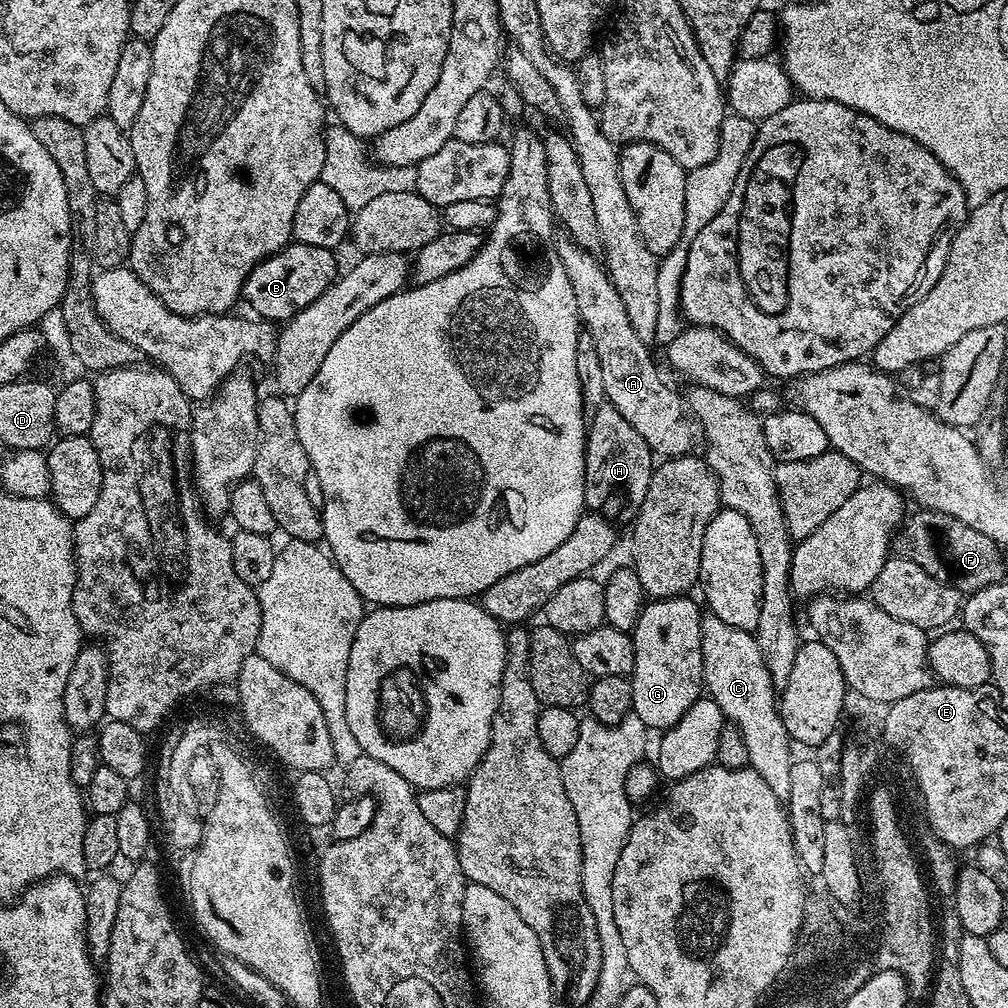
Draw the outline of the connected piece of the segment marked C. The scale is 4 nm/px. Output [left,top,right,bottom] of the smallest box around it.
[700,614,794,802]

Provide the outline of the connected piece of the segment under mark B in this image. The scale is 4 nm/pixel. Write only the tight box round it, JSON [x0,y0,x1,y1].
[242,242,338,322]

